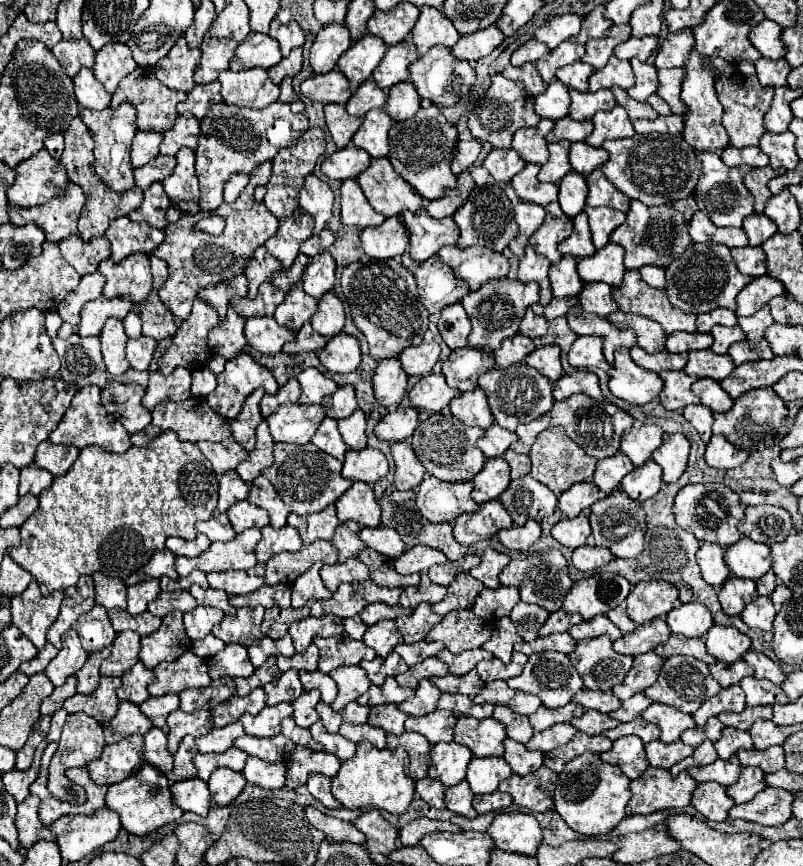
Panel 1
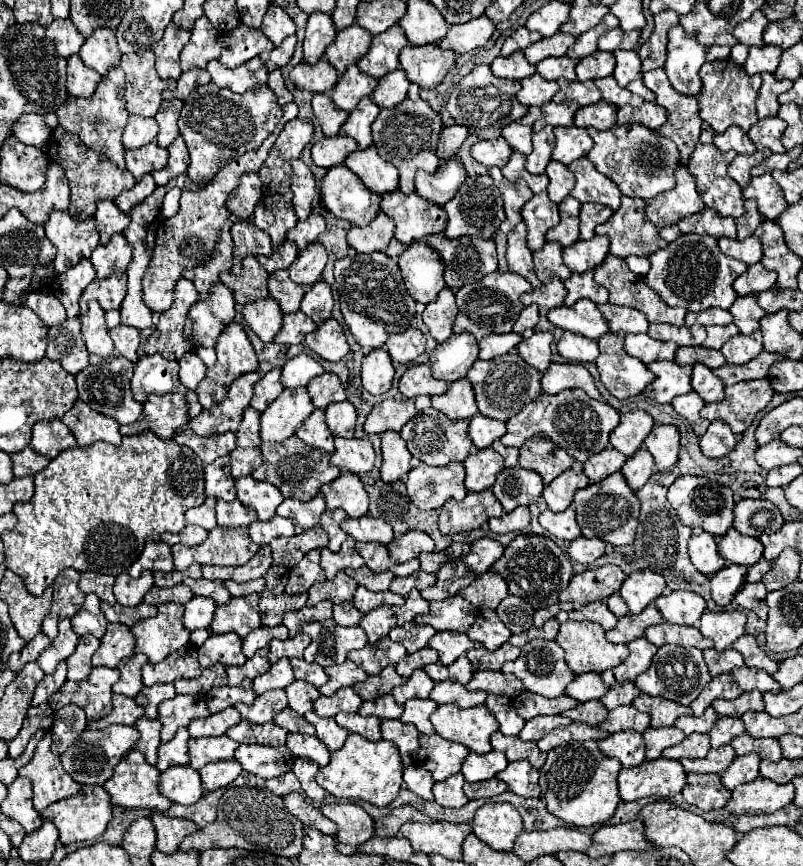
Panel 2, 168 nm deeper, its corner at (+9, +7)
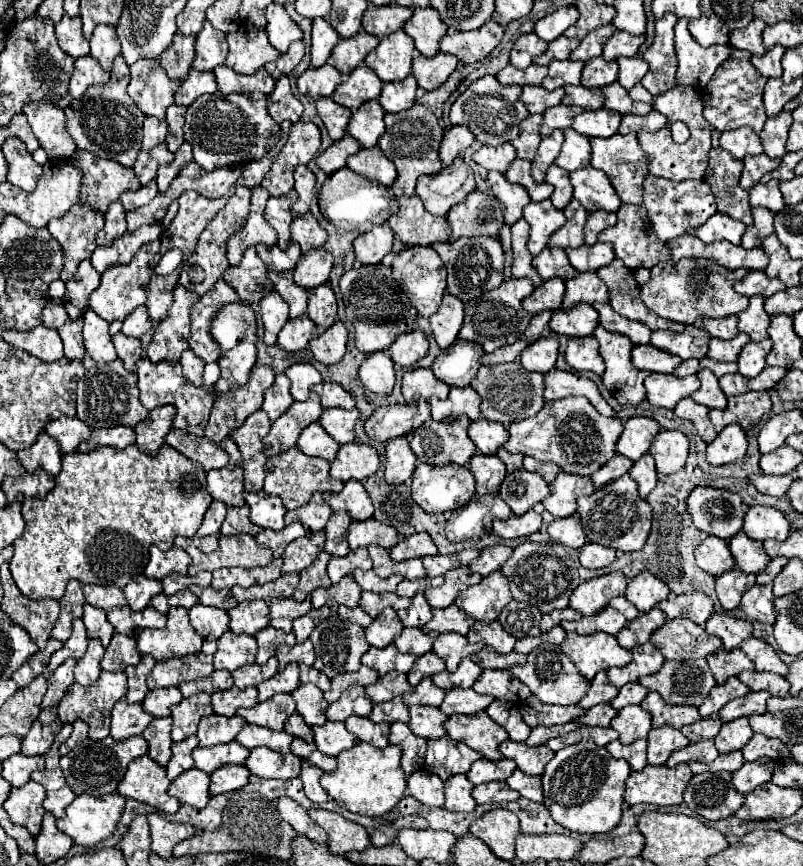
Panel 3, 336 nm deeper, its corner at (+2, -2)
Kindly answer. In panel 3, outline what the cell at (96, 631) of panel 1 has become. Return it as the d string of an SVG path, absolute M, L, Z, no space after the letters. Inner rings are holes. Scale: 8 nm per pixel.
M84 604L84 616L82 616L82 620L86 624L86 630L88 630L90 638L102 640L104 646L110 642L110 638L114 634L114 626L108 622L104 610L94 608L90 604Z

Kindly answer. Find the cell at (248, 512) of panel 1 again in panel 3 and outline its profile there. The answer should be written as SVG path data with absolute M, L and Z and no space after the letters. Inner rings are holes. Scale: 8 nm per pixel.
M240 506L240 508L228 508L226 520L220 528L222 536L236 536L236 534L250 534L256 536L262 528L252 524L248 518L248 506Z

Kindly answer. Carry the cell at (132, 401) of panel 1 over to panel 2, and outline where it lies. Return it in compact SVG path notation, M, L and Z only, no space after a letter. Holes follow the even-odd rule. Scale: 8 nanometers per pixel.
M113 357L109 361L101 361L101 363L93 363L89 367L85 367L85 371L81 371L81 375L77 375L77 391L79 391L79 399L83 399L85 403L89 403L89 407L93 407L95 411L113 417L117 423L133 423L139 419L143 405L137 403L133 399L131 387L129 387L129 379L133 377L133 363L129 363L127 359L121 357Z

